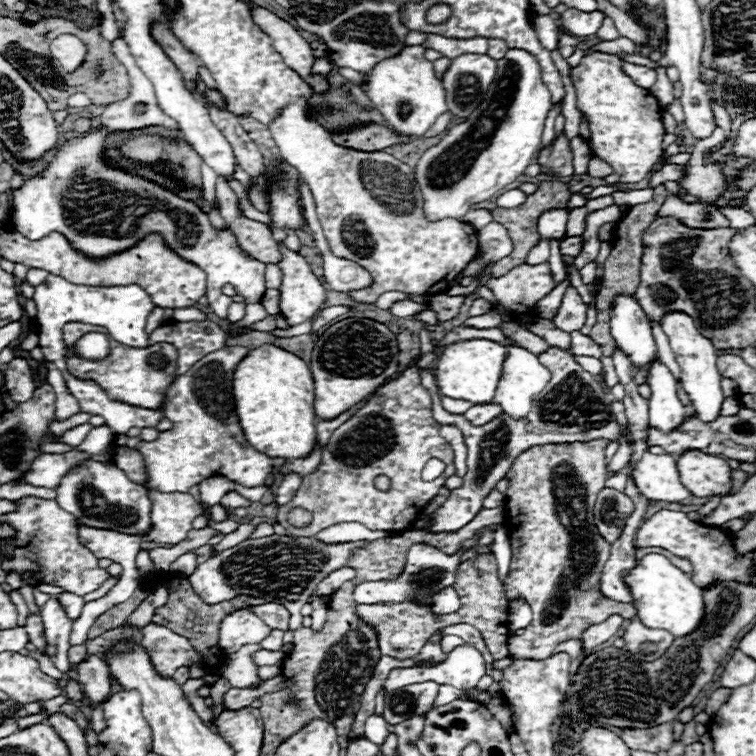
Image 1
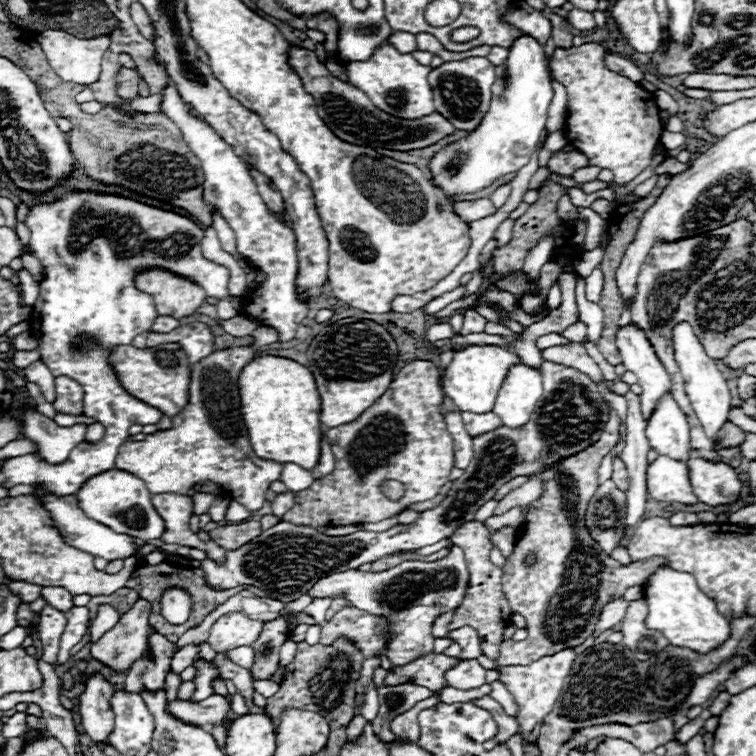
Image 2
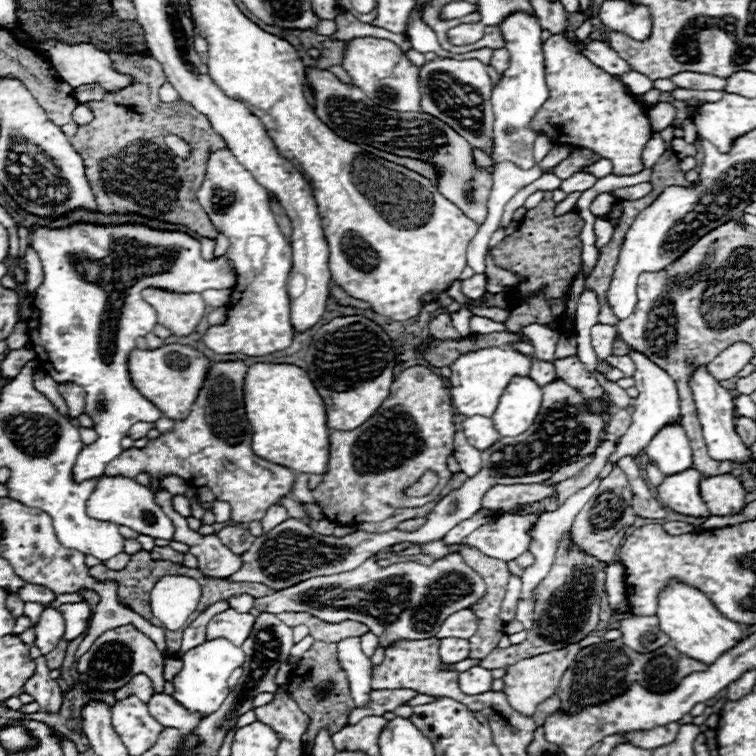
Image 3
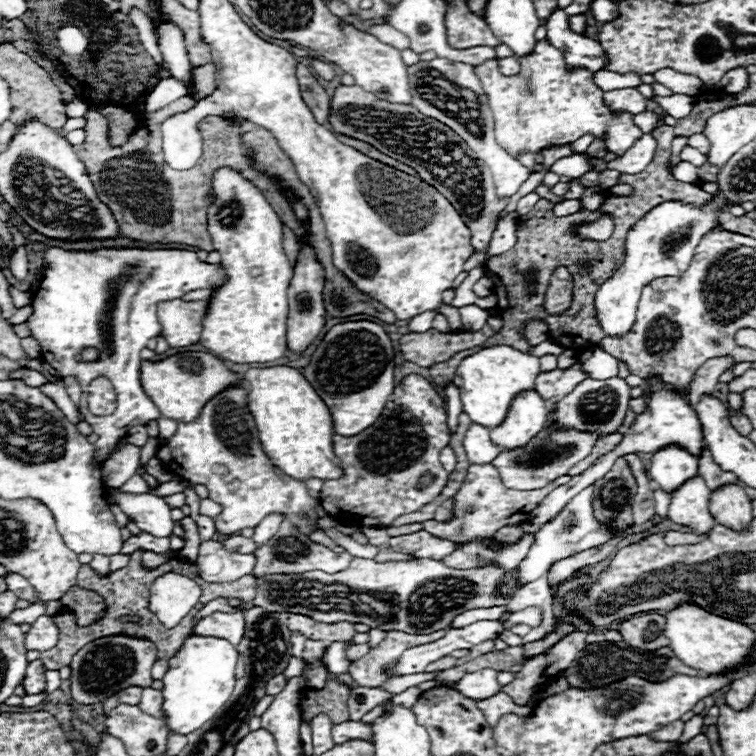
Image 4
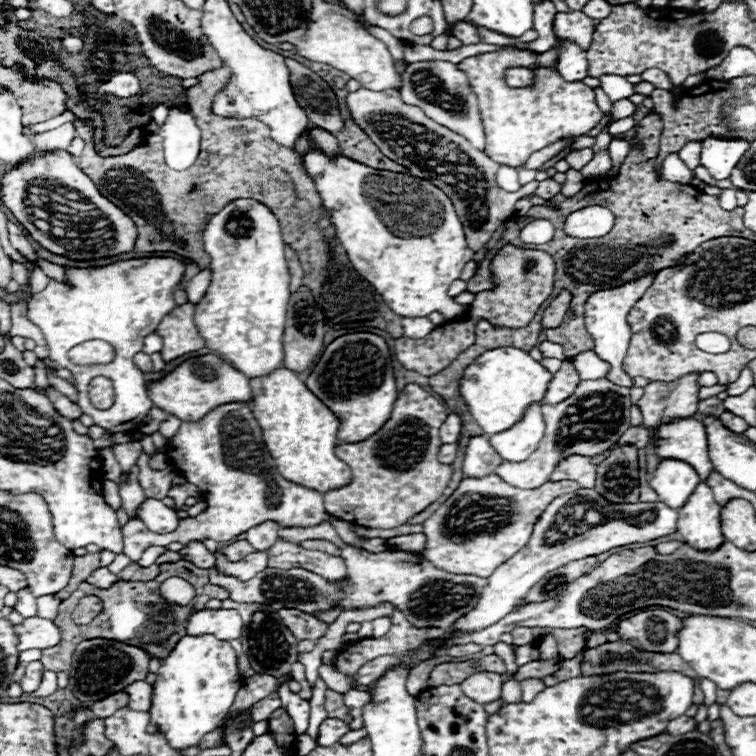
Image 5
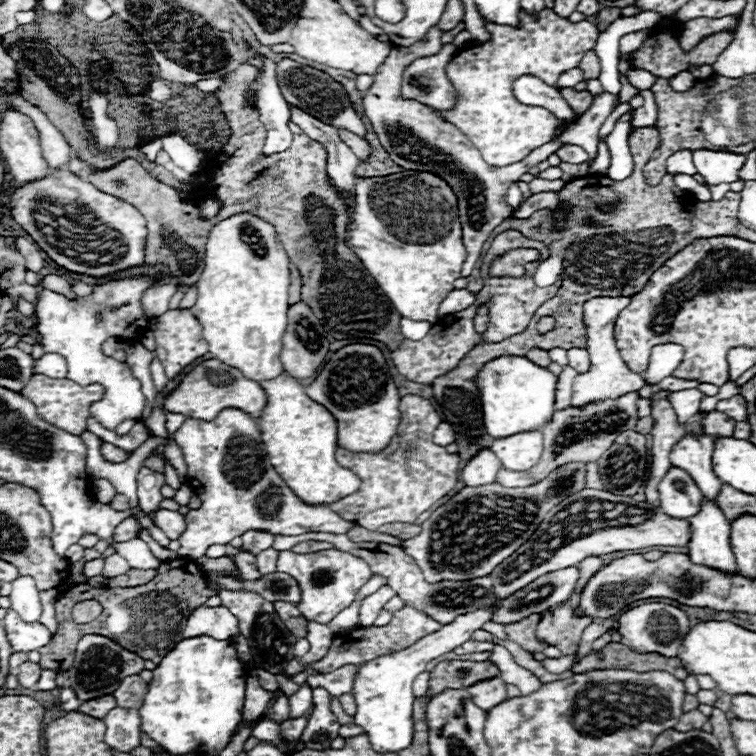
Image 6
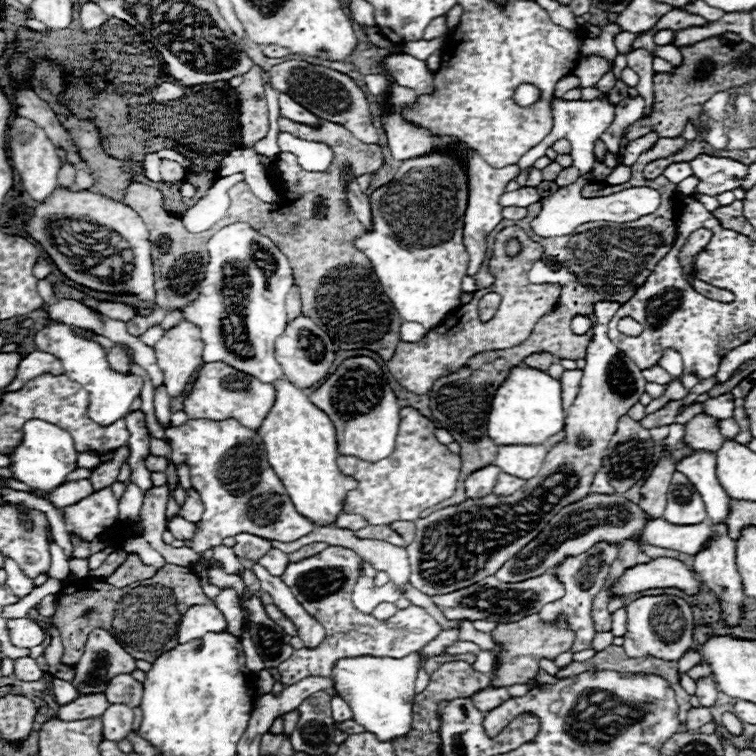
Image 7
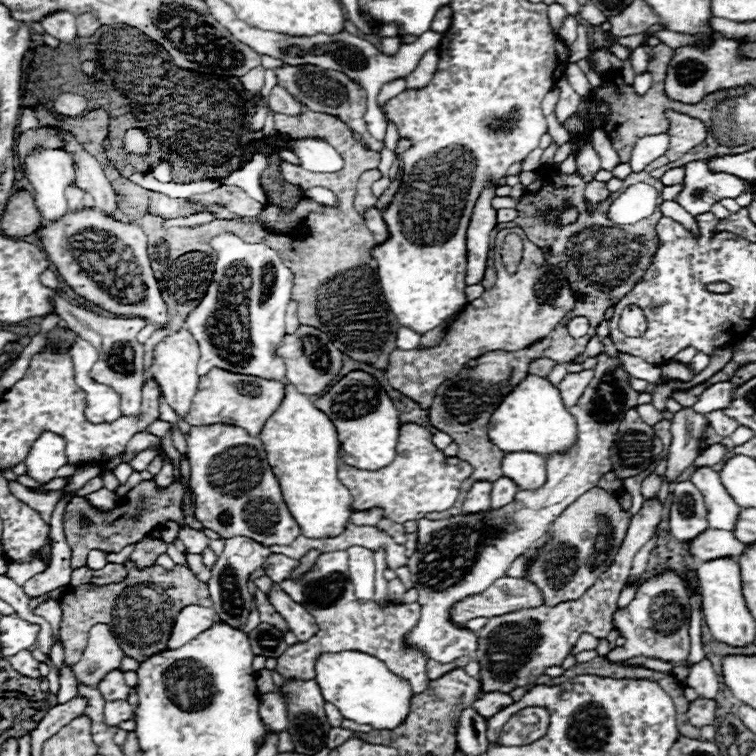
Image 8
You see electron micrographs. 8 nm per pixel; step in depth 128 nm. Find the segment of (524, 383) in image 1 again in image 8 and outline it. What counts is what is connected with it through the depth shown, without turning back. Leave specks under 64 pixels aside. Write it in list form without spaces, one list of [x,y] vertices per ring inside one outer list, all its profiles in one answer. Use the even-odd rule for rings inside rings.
[[[506,452],[502,474],[520,488],[540,488],[546,480],[546,458],[536,452]]]

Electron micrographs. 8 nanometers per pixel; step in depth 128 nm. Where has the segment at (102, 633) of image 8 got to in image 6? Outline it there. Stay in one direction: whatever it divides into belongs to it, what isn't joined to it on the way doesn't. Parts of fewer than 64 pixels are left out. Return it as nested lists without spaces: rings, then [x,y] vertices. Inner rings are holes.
[[[88,634],[78,642],[74,664],[66,672],[66,676],[68,676],[68,688],[72,688],[80,700],[92,700],[92,698],[112,694],[126,676],[140,674],[142,670],[144,670],[144,658],[122,648],[120,644],[116,644],[110,638],[104,638],[98,634]]]

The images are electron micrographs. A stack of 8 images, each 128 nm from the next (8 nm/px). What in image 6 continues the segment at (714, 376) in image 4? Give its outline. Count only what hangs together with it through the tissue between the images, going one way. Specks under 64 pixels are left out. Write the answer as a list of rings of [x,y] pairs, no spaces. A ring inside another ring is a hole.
[[[656,390],[650,396],[650,400],[652,400],[650,416],[654,418],[654,426],[650,430],[650,434],[652,434],[652,468],[650,468],[650,476],[648,476],[648,484],[646,484],[646,502],[654,504],[654,506],[660,506],[658,482],[672,466],[668,460],[670,448],[686,432],[686,426],[678,422],[678,416],[668,400],[668,394],[670,394],[670,390]]]

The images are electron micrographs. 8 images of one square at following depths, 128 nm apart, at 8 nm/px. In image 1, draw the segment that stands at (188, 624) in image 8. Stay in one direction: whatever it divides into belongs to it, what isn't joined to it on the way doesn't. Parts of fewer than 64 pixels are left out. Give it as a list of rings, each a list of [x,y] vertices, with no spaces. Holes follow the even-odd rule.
[[[238,610],[220,624],[220,648],[234,654],[242,644],[258,644],[270,634],[270,626],[250,610]]]

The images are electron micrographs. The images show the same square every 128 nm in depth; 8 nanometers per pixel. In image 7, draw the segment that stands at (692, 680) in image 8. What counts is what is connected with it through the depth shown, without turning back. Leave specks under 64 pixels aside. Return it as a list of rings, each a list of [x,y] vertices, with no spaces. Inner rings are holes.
[[[706,678],[696,684],[696,696],[702,706],[714,706],[716,694],[718,694],[718,688],[716,688],[714,678]]]

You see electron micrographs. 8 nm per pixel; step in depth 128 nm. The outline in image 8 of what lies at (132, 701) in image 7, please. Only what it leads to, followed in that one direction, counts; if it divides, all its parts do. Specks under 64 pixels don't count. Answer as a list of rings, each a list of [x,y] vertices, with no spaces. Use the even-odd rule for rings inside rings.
[[[120,670],[110,672],[102,684],[98,684],[98,690],[104,700],[126,700],[130,694],[130,686],[124,682],[124,674]]]

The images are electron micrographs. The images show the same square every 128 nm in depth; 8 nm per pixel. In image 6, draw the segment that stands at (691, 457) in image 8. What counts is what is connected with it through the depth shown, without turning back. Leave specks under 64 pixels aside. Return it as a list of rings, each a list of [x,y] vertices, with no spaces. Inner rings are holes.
[[[710,412],[704,420],[702,420],[702,432],[706,432],[708,436],[732,436],[734,434],[734,420],[728,418],[722,412]]]

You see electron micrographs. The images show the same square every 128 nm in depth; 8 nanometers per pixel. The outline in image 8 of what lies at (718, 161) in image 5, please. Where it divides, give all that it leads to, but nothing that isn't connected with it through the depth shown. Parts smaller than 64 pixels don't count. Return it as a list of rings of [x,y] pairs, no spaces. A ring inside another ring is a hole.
[[[696,160],[684,166],[684,190],[676,196],[676,202],[692,216],[710,212],[710,206],[722,198],[738,198],[746,186],[742,178],[726,172],[712,172],[704,160]]]

